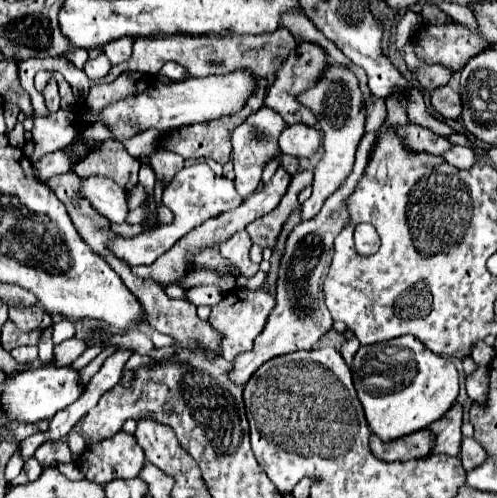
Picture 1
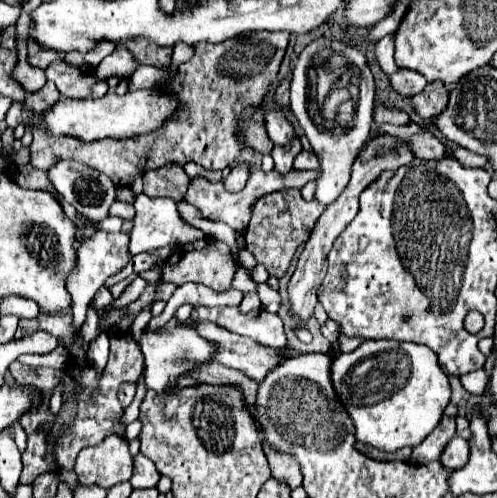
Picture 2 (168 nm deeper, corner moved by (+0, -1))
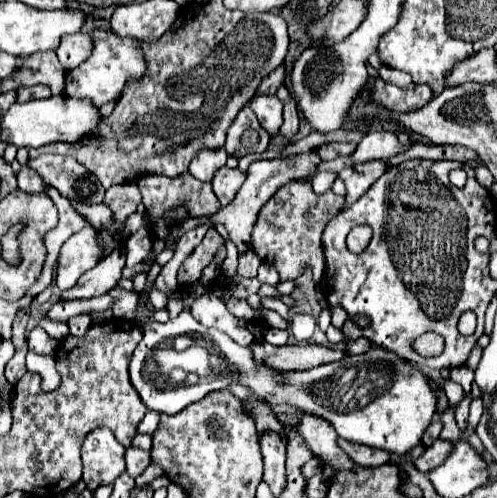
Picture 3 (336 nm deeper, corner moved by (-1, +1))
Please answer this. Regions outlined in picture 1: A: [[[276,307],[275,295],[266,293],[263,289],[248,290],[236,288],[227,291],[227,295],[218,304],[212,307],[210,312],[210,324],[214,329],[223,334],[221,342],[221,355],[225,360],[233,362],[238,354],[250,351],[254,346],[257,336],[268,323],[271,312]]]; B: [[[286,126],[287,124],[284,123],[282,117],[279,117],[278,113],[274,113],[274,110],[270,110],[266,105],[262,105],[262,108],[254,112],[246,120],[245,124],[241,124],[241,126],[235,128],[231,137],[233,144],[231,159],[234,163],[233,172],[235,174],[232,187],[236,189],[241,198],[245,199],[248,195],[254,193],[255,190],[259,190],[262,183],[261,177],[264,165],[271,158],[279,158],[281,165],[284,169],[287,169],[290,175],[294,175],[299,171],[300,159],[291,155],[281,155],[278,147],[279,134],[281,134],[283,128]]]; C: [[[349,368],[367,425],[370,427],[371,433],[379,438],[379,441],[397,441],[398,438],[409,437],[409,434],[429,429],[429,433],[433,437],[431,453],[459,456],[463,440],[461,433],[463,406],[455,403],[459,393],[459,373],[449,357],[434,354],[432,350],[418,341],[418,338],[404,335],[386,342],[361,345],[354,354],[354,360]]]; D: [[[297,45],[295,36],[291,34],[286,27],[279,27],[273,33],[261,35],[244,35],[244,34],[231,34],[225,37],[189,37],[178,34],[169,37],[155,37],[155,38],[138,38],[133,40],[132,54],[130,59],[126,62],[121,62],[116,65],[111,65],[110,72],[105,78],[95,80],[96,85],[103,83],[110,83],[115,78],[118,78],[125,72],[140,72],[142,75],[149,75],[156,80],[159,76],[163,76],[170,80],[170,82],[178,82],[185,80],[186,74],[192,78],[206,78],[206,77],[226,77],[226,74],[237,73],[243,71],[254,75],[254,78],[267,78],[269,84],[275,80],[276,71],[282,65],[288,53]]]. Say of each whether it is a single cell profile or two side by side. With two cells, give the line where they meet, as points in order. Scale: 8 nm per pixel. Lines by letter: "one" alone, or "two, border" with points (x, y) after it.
A: one
B: one
C: two, border (454, 402), (441, 416), (429, 428)
D: two, border (187, 73), (175, 61), (168, 61), (153, 77)

